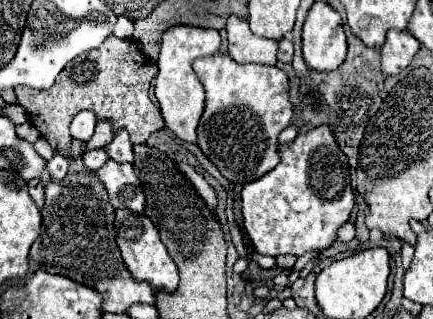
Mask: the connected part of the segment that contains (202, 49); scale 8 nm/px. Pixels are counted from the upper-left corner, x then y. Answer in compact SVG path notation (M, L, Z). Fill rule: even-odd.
M173 26L163 34L161 54L159 54L159 74L155 76L155 98L159 102L161 118L165 126L183 142L195 144L197 124L205 106L205 90L193 72L193 60L201 56L213 56L219 52L221 36L213 28L195 28L195 26Z

